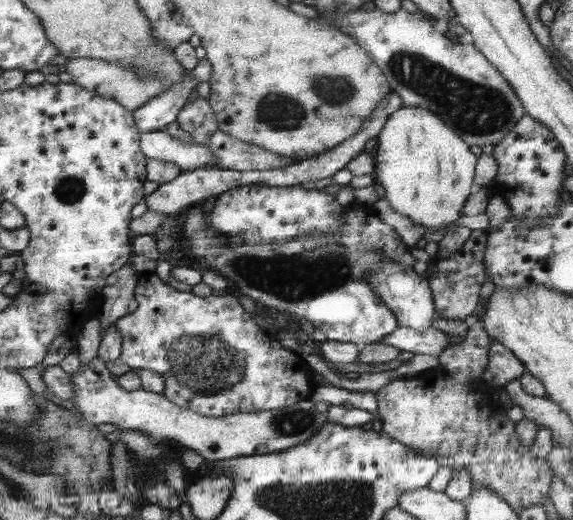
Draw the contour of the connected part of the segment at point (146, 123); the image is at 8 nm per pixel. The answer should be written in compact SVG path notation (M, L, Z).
M199 59L197 65L191 71L186 71L181 82L170 86L162 95L153 97L141 108L133 111L134 121L140 132L165 130L166 125L176 121L178 112L195 90L198 83L210 81L213 69L206 59Z

